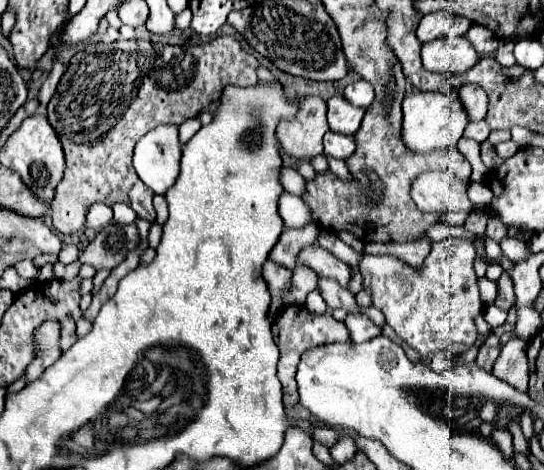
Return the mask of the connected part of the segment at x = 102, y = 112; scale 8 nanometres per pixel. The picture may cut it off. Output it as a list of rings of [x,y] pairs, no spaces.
[[[223,35],[213,39],[207,45],[197,47],[173,47],[161,43],[149,43],[141,39],[125,41],[117,39],[115,43],[95,43],[87,45],[83,51],[75,53],[69,61],[67,71],[59,81],[59,89],[55,97],[49,101],[47,113],[51,127],[57,131],[57,137],[65,151],[67,173],[57,187],[55,199],[51,203],[53,211],[53,227],[59,233],[75,233],[85,227],[85,211],[89,205],[101,201],[105,205],[113,205],[117,201],[125,201],[141,219],[155,221],[155,209],[151,205],[153,193],[143,185],[137,177],[131,157],[133,147],[139,137],[163,123],[177,123],[181,125],[185,119],[193,117],[193,111],[199,113],[209,103],[217,101],[225,85],[239,85],[249,87],[257,83],[257,69],[259,61],[241,49],[235,37]]]

